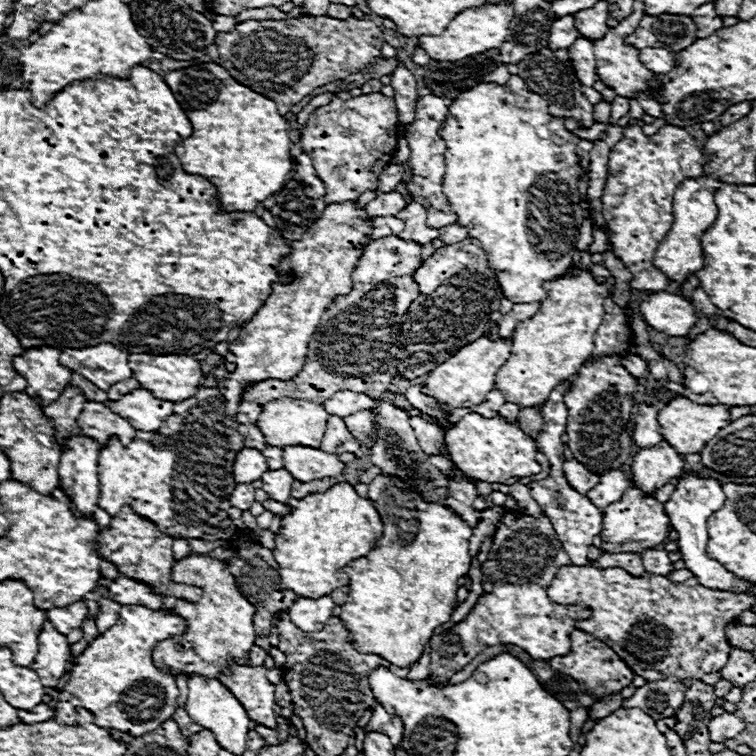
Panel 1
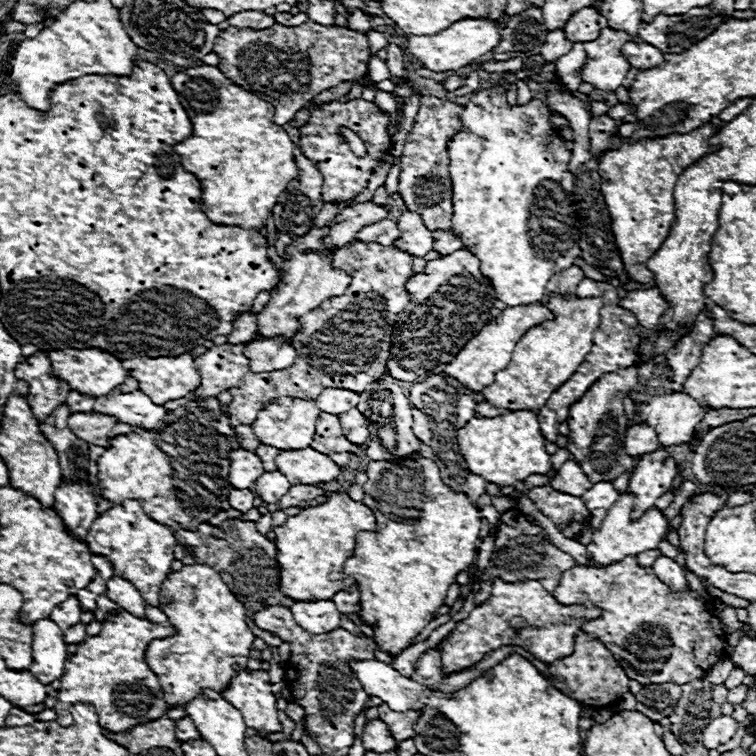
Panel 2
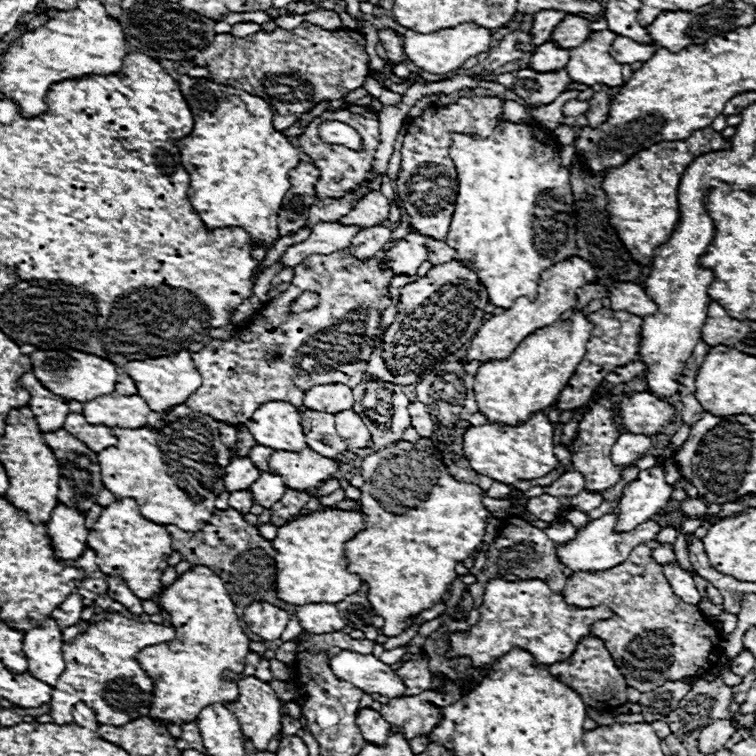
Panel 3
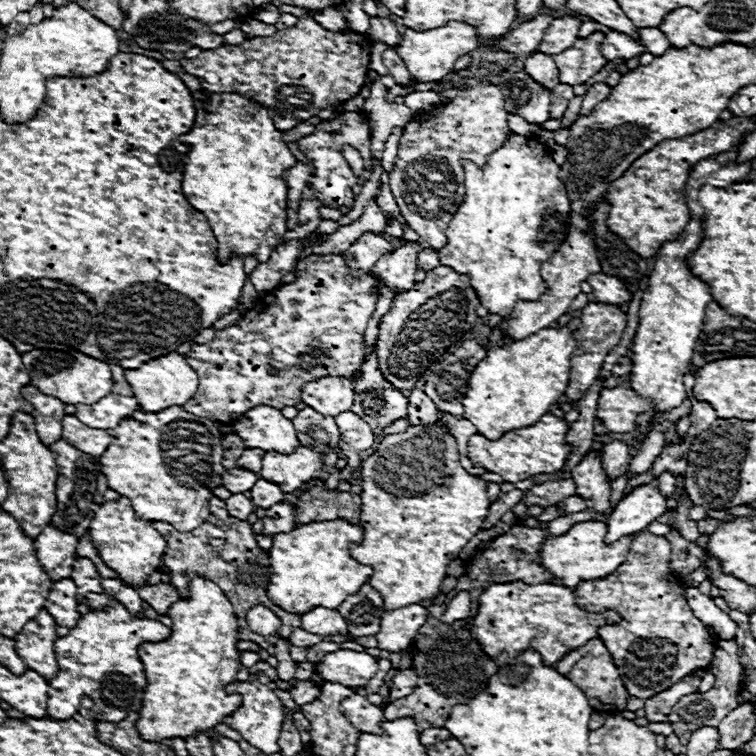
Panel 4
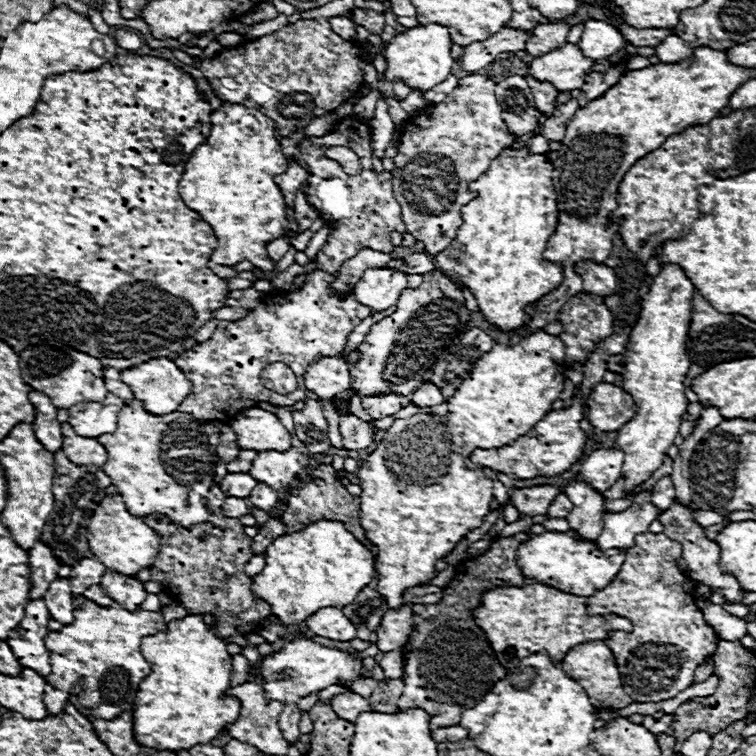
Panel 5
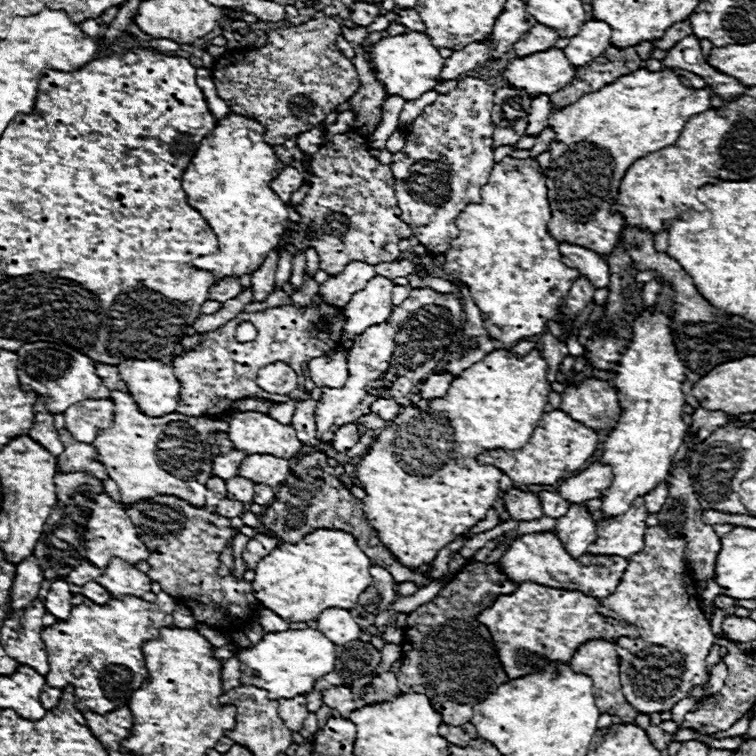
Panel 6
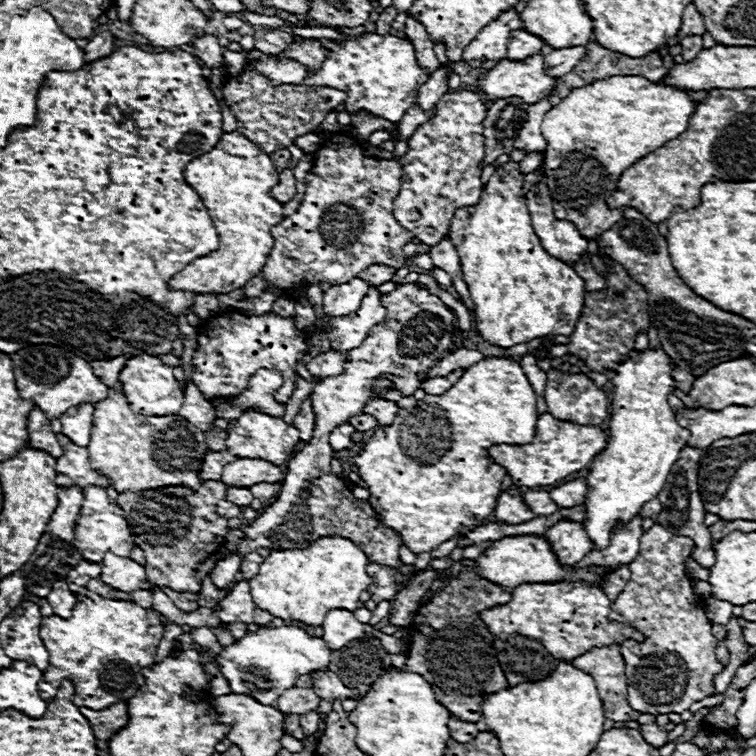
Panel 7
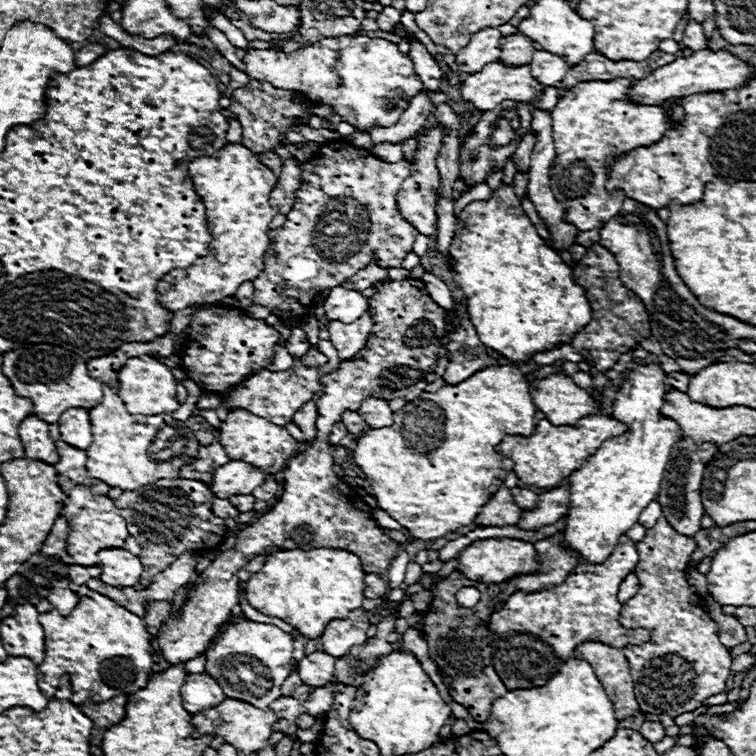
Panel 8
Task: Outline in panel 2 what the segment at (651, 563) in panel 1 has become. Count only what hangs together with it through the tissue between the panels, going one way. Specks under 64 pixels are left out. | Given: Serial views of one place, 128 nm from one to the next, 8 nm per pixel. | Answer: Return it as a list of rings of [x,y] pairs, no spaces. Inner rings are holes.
[[[660,556],[660,560],[656,560],[656,564],[652,564],[652,568],[654,568],[656,576],[660,580],[664,580],[664,584],[668,584],[674,592],[686,592],[690,588],[684,568],[678,562],[674,562],[672,558]]]

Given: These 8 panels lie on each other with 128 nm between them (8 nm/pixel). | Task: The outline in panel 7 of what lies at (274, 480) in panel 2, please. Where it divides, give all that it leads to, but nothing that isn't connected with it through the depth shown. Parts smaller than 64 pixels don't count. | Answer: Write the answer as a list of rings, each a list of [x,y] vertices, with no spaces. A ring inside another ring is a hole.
[[[254,484],[250,490],[252,490],[254,498],[258,498],[262,504],[268,504],[278,496],[280,484]]]

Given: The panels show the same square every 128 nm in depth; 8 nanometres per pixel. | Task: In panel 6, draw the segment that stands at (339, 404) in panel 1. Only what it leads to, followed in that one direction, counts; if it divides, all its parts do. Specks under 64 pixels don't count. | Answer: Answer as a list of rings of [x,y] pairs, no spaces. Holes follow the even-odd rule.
[[[338,346],[332,352],[326,352],[320,358],[312,358],[308,362],[308,376],[312,378],[312,382],[322,388],[340,388],[344,384],[344,380],[348,378],[348,368],[346,368],[346,348]]]

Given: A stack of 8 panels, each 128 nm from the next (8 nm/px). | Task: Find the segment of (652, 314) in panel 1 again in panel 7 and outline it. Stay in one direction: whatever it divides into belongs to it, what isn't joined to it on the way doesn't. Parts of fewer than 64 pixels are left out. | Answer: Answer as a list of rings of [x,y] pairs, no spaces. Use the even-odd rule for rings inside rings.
[[[546,174],[528,190],[526,200],[532,214],[532,224],[544,248],[566,264],[574,264],[574,260],[578,260],[580,254],[588,250],[588,242],[570,220],[556,220],[552,196],[546,186]]]

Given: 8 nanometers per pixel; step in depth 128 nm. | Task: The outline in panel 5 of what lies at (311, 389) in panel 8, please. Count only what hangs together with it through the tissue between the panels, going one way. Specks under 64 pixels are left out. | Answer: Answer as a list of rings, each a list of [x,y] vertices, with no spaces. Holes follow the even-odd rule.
[[[272,362],[262,370],[260,376],[262,384],[268,390],[274,390],[278,394],[290,394],[294,392],[294,388],[298,386],[296,382],[296,374],[290,370],[290,366],[286,366],[284,362]]]

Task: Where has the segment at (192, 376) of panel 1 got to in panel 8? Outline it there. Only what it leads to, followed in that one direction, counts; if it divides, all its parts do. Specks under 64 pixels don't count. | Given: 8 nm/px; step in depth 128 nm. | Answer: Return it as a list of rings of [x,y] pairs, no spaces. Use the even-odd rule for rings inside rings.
[[[140,356],[126,360],[126,364],[118,372],[118,382],[120,382],[118,394],[122,396],[126,410],[130,414],[142,414],[142,416],[172,414],[180,406],[176,400],[176,378],[172,376],[172,370],[156,358]]]

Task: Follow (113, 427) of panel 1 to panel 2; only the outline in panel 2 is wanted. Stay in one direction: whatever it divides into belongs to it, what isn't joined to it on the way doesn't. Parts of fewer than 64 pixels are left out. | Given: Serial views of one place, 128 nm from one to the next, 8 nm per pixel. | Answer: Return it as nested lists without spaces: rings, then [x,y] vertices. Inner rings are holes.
[[[94,412],[72,414],[68,418],[68,428],[72,428],[72,432],[76,436],[80,436],[82,440],[88,440],[88,444],[104,446],[104,448],[108,446],[108,434],[110,434],[114,424],[118,424],[116,418],[100,416]]]

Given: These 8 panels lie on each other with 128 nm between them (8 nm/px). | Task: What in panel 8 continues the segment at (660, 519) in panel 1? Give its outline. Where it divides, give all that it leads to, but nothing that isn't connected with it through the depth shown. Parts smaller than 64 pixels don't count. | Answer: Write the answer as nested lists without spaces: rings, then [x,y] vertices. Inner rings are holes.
[[[486,538],[486,540],[476,540],[470,546],[466,546],[458,556],[458,566],[456,570],[462,572],[466,578],[470,580],[478,580],[478,582],[504,582],[516,574],[528,574],[534,572],[538,568],[536,562],[536,552],[534,552],[534,544],[530,542],[522,542],[522,540],[514,540],[514,538]],[[630,574],[624,578],[624,584],[620,584],[620,602],[628,602],[640,588],[640,582],[636,578],[636,574]]]

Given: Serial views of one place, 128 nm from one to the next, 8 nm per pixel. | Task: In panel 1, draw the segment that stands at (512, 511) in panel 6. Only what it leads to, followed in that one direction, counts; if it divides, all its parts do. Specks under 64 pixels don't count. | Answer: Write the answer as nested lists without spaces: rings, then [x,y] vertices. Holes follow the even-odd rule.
[[[566,460],[564,462],[564,466],[562,466],[562,470],[564,470],[564,476],[566,476],[566,480],[568,480],[568,484],[572,484],[572,488],[576,488],[576,492],[588,492],[588,490],[592,490],[598,482],[600,482],[600,478],[596,476],[596,474],[592,474],[592,472],[588,472],[578,460]]]

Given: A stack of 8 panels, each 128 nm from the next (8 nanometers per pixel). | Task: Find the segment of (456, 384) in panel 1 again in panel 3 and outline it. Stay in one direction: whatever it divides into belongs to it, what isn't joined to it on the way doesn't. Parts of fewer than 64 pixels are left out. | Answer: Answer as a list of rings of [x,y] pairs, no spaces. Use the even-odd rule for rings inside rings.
[[[570,256],[550,268],[546,268],[540,274],[540,292],[538,292],[538,300],[530,302],[530,300],[516,300],[514,306],[510,310],[504,310],[502,314],[490,318],[488,322],[484,322],[478,330],[478,334],[472,338],[468,354],[462,360],[480,360],[480,362],[488,362],[488,360],[504,360],[508,358],[516,346],[534,330],[550,326],[552,322],[556,322],[566,310],[572,310],[576,306],[576,288],[596,282],[596,270],[592,268],[592,264],[580,256]]]

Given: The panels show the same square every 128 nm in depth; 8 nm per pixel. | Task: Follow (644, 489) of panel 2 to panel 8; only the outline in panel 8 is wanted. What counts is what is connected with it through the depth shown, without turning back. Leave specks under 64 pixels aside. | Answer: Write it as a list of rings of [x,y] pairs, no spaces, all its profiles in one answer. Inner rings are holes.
[[[620,536],[616,552],[612,552],[612,556],[604,560],[604,564],[580,562],[578,568],[574,568],[572,576],[568,576],[560,586],[552,590],[540,590],[534,594],[516,592],[512,598],[504,602],[500,610],[496,610],[490,616],[490,630],[496,632],[498,636],[506,636],[508,632],[532,634],[544,644],[548,644],[552,652],[562,660],[572,658],[574,648],[588,640],[612,646],[642,644],[650,640],[650,634],[646,630],[628,630],[618,622],[622,610],[622,604],[618,602],[618,588],[622,580],[630,572],[634,572],[636,564],[638,564],[636,544],[630,538]]]

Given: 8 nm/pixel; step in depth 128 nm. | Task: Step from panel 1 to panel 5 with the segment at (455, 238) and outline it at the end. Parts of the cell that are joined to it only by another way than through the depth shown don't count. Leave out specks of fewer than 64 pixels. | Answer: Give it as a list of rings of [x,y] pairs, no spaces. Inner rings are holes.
[[[414,252],[414,254],[410,254],[408,258],[404,258],[404,272],[406,274],[426,274],[426,272],[430,272],[430,270],[434,270],[436,266],[434,266],[434,262],[432,262],[432,258],[428,256],[428,254],[418,254],[418,252]]]

